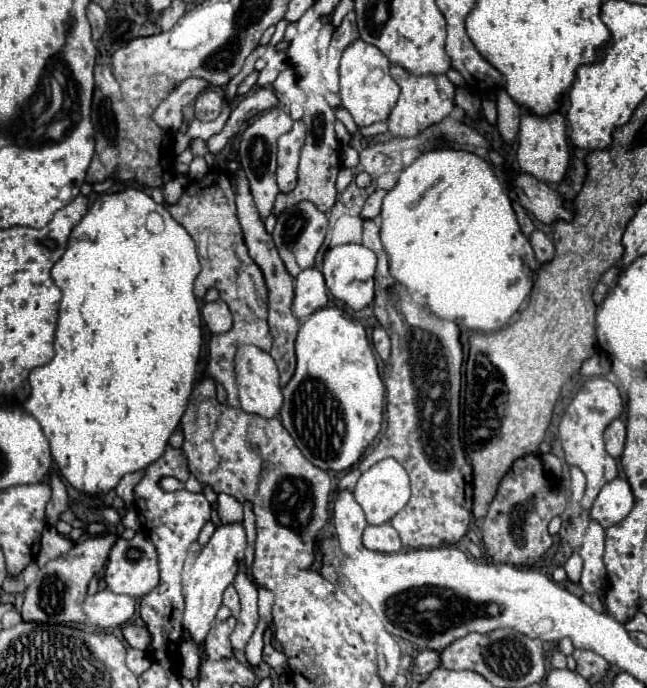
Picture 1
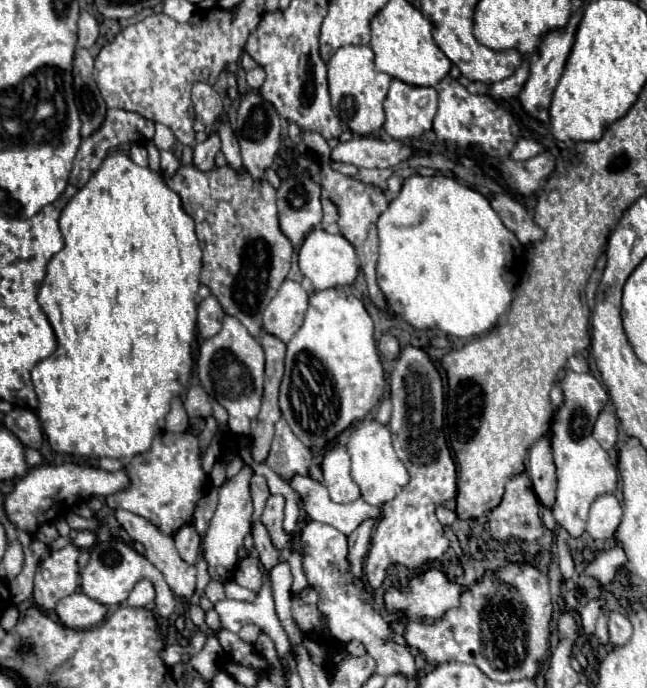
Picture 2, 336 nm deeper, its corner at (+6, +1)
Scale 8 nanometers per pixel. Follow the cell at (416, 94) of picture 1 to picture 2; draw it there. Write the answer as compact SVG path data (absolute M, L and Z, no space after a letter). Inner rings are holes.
M399 79L391 81L385 99L383 129L399 141L419 139L431 131L437 113L437 91L433 87L415 87Z

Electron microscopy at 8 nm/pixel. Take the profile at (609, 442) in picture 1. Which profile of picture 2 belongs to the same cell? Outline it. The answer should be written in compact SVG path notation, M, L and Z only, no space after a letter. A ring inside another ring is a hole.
M601 411L599 419L597 419L595 427L593 427L593 437L599 441L599 445L605 451L609 451L609 449L615 447L617 435L619 435L619 431L617 431L617 417L613 413L609 413L609 411Z

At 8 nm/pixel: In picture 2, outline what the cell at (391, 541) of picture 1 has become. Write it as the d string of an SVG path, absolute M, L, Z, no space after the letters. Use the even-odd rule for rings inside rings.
M297 475L295 479L291 479L289 485L301 495L305 511L313 521L327 523L345 535L351 535L363 521L377 521L381 517L379 507L371 507L363 499L357 499L347 505L333 503L329 499L327 489L311 477Z

